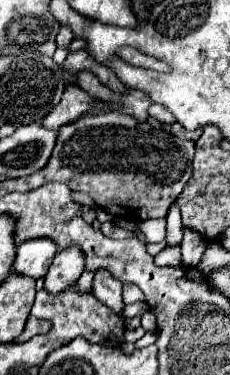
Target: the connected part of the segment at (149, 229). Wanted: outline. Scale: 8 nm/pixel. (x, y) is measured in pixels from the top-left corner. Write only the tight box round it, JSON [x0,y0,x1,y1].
[137,218,166,243]

